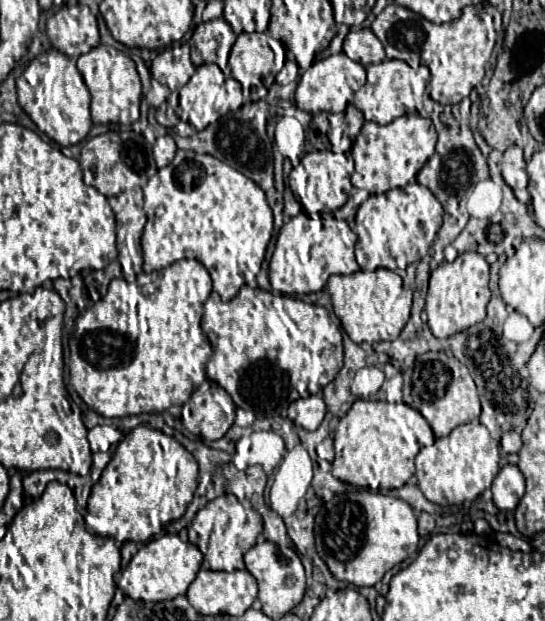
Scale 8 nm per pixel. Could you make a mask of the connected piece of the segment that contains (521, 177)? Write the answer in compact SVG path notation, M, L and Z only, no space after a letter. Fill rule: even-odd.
M509 146L503 154L501 160L501 174L503 180L515 190L525 190L527 188L527 172L525 172L525 160L523 160L523 150L519 146Z

